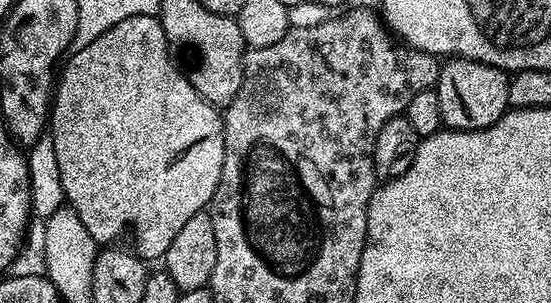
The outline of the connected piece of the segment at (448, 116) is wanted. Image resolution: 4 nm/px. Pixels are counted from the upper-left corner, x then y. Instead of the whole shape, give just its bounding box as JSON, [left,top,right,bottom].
[435,57,510,131]

